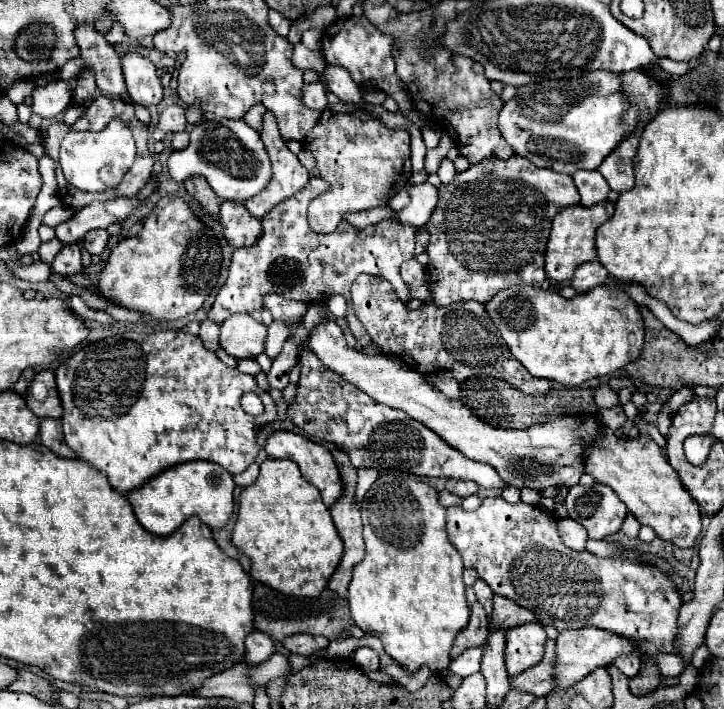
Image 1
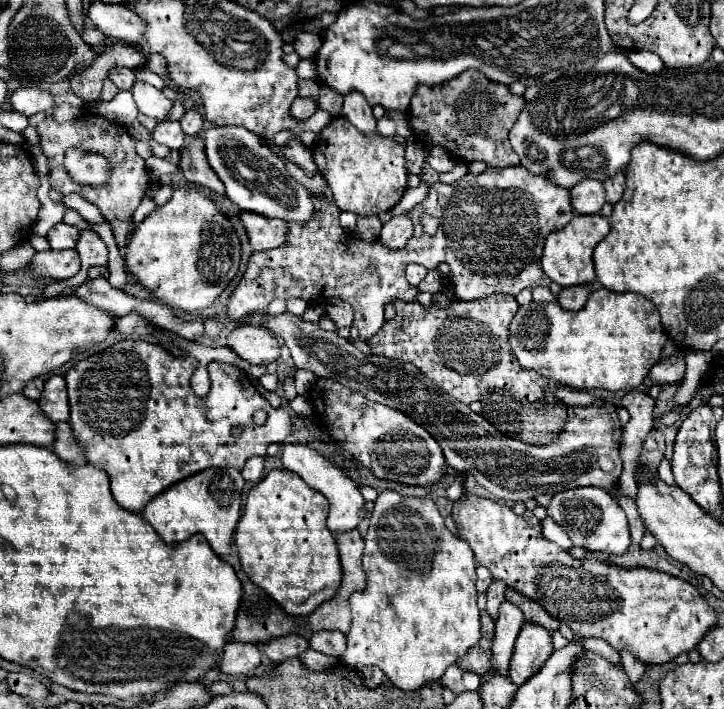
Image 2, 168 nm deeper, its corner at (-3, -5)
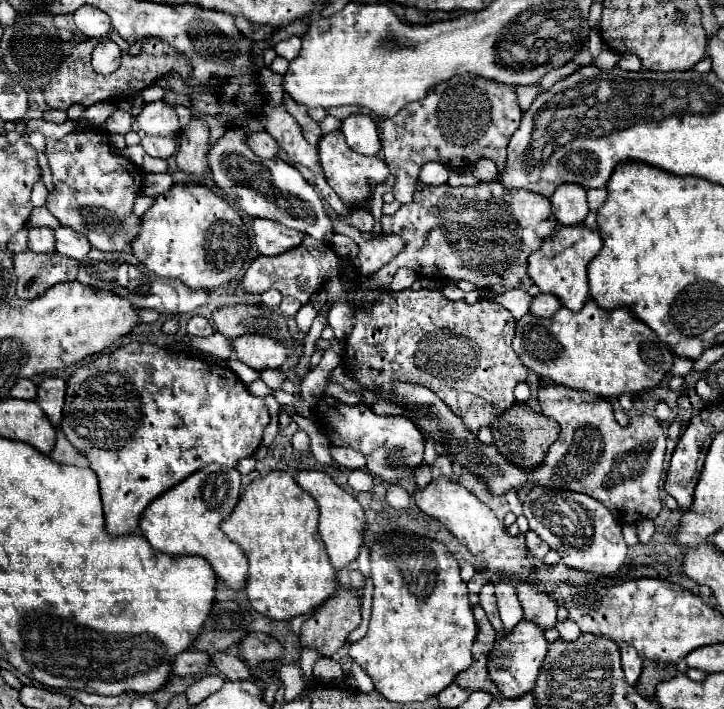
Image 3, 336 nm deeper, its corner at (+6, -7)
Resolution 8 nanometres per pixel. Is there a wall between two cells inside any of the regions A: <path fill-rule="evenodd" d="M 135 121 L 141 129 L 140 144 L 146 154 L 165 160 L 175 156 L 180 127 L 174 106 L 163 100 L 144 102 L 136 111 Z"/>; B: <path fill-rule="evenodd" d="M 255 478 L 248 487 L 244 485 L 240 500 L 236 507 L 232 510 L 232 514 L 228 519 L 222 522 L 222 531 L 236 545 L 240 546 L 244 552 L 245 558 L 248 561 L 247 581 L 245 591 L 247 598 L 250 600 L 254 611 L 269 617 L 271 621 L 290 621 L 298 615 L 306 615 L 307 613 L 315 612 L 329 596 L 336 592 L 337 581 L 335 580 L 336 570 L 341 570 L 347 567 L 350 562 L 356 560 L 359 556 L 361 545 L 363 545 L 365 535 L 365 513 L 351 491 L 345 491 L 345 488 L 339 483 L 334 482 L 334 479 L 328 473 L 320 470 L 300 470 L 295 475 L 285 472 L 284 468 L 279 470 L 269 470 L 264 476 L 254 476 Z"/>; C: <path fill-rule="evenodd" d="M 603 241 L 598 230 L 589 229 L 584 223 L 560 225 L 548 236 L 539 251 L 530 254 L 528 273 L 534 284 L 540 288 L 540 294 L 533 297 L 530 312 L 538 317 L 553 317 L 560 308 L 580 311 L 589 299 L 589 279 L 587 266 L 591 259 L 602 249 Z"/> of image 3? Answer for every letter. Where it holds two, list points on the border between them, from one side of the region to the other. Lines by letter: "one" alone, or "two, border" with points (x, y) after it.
A: two, border (142, 134), (172, 134), (177, 136)
B: two, border (294, 475), (295, 482), (317, 504), (317, 531), (329, 561), (337, 569)
C: two, border (540, 292), (554, 294), (563, 305)

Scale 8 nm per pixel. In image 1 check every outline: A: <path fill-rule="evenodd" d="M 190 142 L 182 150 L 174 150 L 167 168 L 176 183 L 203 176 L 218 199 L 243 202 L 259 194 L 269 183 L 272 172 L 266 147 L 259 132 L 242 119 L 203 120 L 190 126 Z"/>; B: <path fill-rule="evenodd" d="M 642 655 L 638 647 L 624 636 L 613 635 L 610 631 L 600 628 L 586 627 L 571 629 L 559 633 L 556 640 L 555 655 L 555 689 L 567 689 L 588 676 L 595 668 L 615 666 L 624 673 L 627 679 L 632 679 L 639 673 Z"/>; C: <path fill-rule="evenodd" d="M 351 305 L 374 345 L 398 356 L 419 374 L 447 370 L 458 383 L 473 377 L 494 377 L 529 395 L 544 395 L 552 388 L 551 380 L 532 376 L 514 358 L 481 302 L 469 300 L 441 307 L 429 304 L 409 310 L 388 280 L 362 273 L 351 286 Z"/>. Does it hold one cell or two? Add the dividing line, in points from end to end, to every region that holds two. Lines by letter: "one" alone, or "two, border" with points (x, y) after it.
A: one
B: two, border (639, 654), (619, 655), (612, 662), (613, 664)
C: one

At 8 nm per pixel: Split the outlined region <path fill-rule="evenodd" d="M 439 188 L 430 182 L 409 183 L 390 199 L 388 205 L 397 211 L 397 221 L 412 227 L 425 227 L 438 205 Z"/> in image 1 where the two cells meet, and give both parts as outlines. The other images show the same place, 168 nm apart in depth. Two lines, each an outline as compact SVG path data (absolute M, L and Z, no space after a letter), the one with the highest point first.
M430 182L421 184L409 183L407 185L410 194L410 203L397 211L397 221L412 227L425 227L427 220L438 205L439 188Z
M404 185L403 188L400 188L400 191L393 196L393 199L390 199L388 205L390 208L394 209L394 211L400 211L402 207L406 207L408 203L410 203L410 194L408 193L407 185Z

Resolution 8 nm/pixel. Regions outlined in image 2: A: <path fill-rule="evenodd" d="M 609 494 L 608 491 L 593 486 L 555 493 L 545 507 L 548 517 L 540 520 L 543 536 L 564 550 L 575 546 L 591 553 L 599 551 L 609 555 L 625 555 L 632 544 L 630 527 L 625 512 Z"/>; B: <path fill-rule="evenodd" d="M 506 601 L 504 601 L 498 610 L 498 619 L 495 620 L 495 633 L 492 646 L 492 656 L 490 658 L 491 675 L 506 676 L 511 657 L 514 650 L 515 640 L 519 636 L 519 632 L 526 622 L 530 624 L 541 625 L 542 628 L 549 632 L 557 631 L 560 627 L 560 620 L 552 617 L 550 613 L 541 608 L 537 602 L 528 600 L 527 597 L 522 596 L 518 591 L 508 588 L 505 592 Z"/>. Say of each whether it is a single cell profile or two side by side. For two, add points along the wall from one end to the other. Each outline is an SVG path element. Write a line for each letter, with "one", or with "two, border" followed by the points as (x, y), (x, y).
A: two, border (548, 515), (560, 526), (573, 545)
B: two, border (506, 601), (510, 600), (514, 603), (520, 609), (521, 615), (526, 621)

